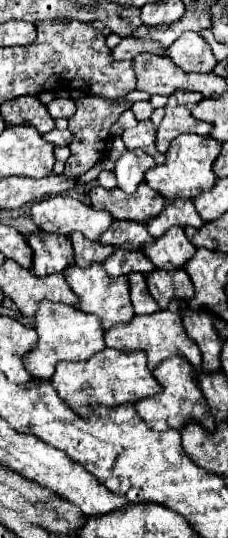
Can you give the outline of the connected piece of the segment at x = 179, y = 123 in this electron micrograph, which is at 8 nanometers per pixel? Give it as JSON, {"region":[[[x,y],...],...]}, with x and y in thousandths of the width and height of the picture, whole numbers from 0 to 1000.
{"region":[[[776,167],[763,177],[737,180],[732,195],[719,199],[719,221],[684,243],[684,277],[702,284],[728,284],[746,266],[798,247],[921,251],[930,232],[851,221],[838,210],[842,201],[890,182],[882,173],[798,167]]]}

